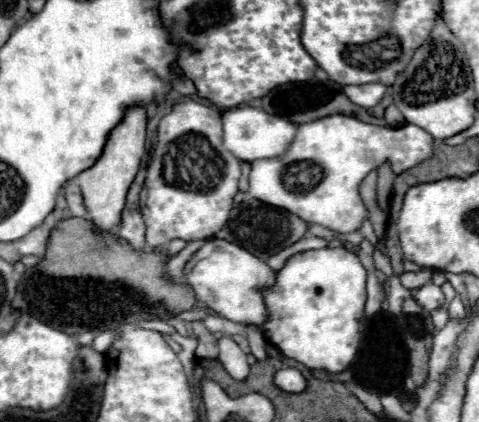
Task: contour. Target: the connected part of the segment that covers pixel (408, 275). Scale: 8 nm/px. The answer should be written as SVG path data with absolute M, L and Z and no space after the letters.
M420 270L420 272L402 272L400 274L402 286L408 290L418 290L420 286L428 284L432 280L432 270Z

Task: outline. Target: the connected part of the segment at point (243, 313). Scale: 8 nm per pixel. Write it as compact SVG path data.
M220 238L206 240L184 266L186 284L194 290L198 300L202 300L218 316L224 316L232 322L254 326L262 326L268 318L260 290L272 284L272 280L276 278L274 274L276 272L268 268L268 264L264 264L260 258L240 248L238 244Z

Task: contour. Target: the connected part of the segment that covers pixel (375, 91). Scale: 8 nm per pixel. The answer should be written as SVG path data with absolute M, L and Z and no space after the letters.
M372 82L372 84L362 84L362 86L344 86L342 92L354 104L358 104L362 108L372 108L382 100L382 96L386 92L386 86L378 84L378 82Z

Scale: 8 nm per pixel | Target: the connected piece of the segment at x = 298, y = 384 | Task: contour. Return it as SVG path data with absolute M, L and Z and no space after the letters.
M282 368L274 374L274 384L284 392L302 392L306 388L306 380L300 370Z

